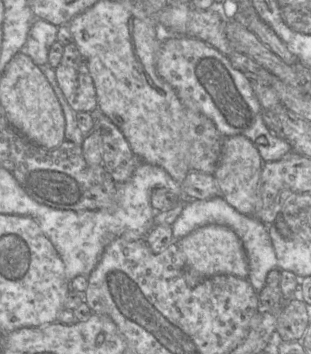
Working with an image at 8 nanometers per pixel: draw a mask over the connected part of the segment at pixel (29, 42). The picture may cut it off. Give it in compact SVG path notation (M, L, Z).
M42 19L33 21L28 32L24 52L30 56L37 66L48 63L49 48L57 41L58 27Z

